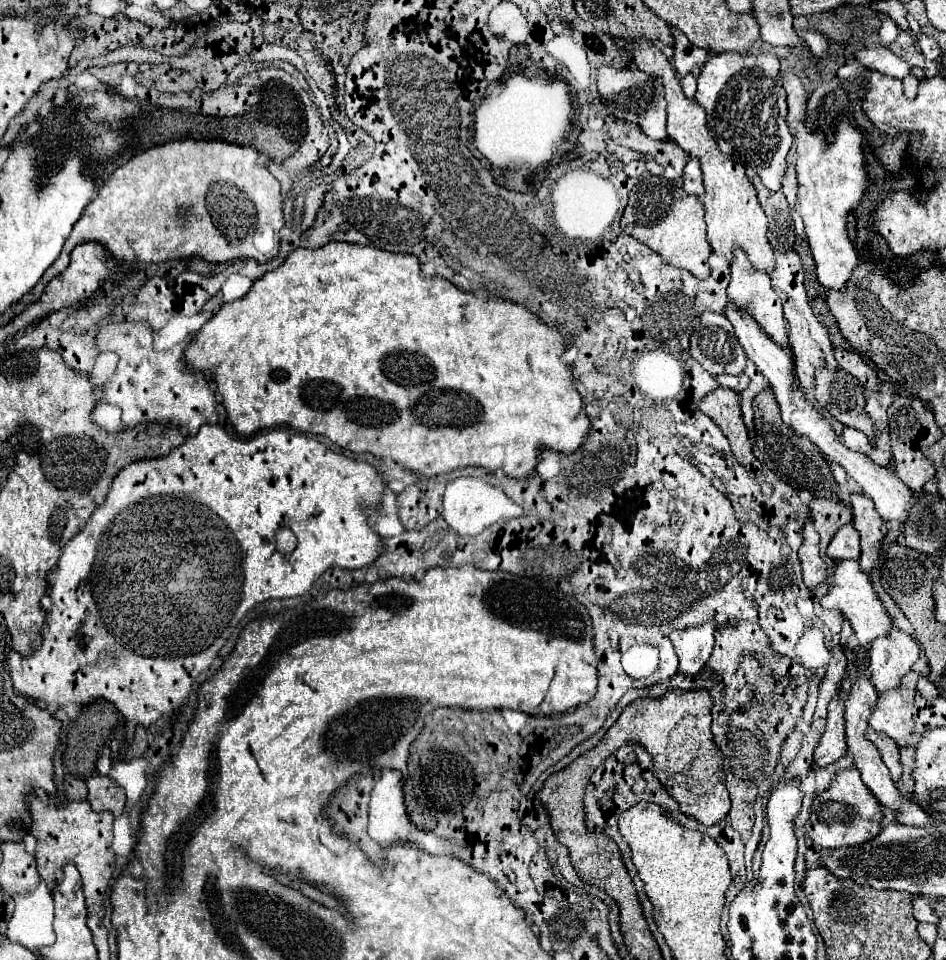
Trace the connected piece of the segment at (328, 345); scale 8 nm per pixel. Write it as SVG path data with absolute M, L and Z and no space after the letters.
M330 242L322 248L308 250L298 248L288 254L284 264L272 272L266 272L258 278L248 294L240 300L224 304L194 336L186 348L188 370L210 376L216 384L216 394L222 396L222 404L236 432L250 436L262 428L286 426L296 432L330 438L340 448L346 448L354 454L368 452L378 458L390 458L396 464L402 464L410 472L432 478L438 474L450 474L458 468L480 466L488 474L502 470L512 478L526 478L536 466L536 456L540 448L552 448L564 454L576 452L584 442L584 436L590 430L590 420L580 408L580 394L576 390L570 368L560 360L564 352L564 338L558 330L544 326L536 314L526 308L498 298L478 298L468 292L456 290L454 284L436 276L424 278L420 274L420 262L412 254L392 254L378 248L368 248L348 242Z

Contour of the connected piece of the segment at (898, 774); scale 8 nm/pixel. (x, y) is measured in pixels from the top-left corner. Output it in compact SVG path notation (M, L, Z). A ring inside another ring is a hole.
M868 728L866 736L876 744L876 748L880 750L882 762L886 764L886 768L890 770L890 778L892 782L900 782L902 778L902 762L900 762L900 748L896 746L896 742L892 742L890 738L884 738L884 734L876 734L872 728Z

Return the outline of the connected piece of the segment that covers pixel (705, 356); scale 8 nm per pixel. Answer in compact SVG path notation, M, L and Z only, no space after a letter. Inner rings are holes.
M714 312L700 316L700 326L690 338L690 354L714 376L738 376L744 372L748 360L742 346L736 342L728 318Z

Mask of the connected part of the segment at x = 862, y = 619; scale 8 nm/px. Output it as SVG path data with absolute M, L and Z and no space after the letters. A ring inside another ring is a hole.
M844 560L836 564L834 572L834 588L828 586L828 594L820 602L824 608L838 608L852 624L852 630L860 642L862 648L870 648L876 638L888 636L894 626L894 616L888 612L888 608L882 604L878 594L872 588L870 576L860 568L856 560Z

